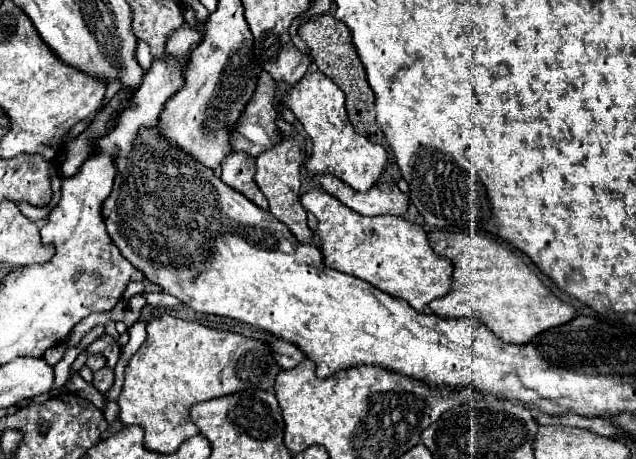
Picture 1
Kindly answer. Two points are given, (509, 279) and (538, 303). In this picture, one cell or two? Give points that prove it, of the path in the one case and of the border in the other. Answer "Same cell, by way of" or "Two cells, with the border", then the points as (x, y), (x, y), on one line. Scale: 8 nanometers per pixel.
Same cell, by way of (518, 297)

